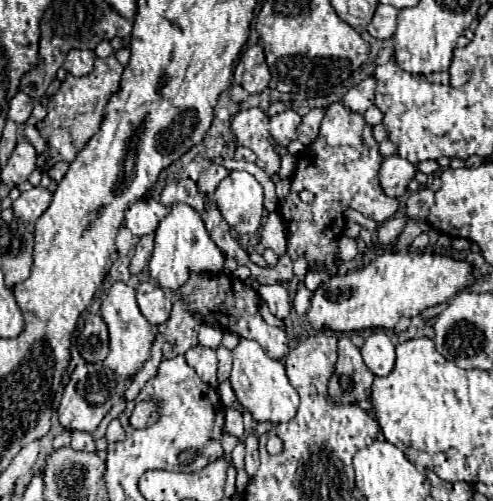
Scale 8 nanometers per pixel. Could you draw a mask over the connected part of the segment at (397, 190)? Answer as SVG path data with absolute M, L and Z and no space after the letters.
M399 155L387 157L379 171L381 187L389 197L401 197L407 191L409 183L415 179L415 173L417 167L407 159L401 159Z

